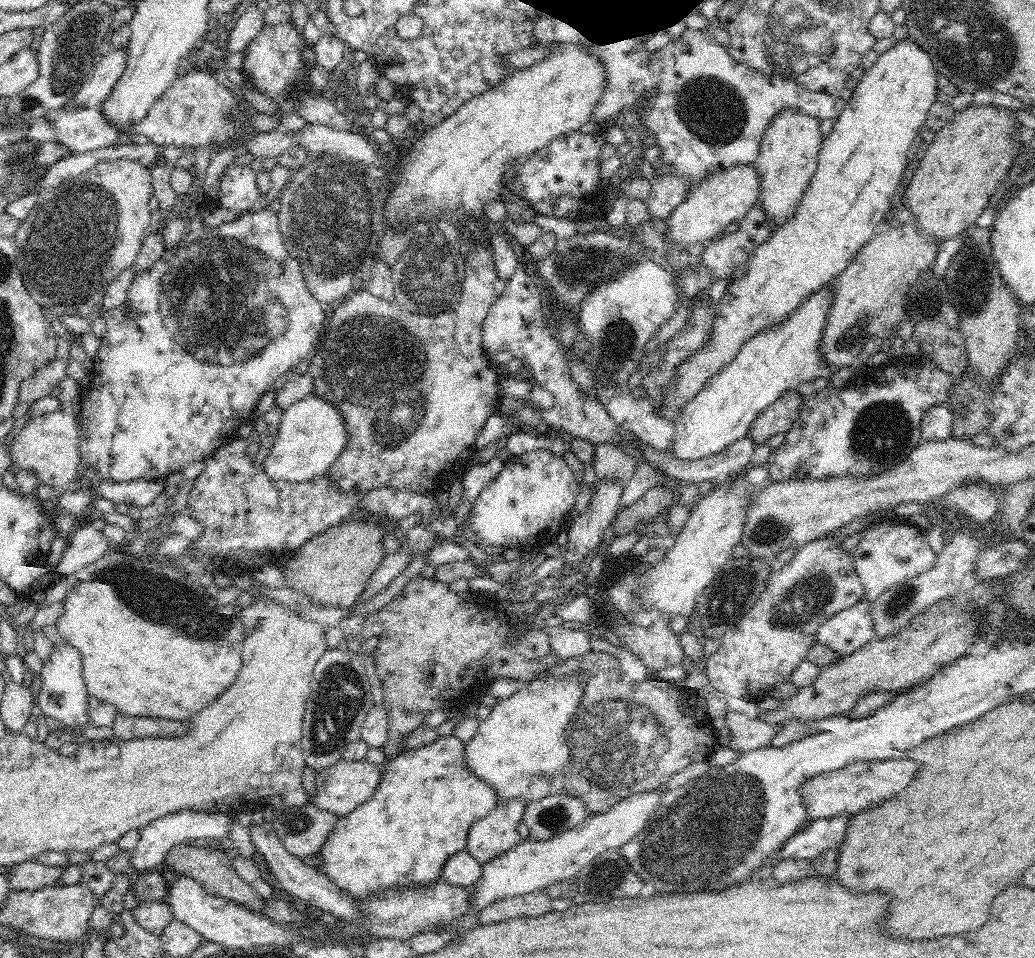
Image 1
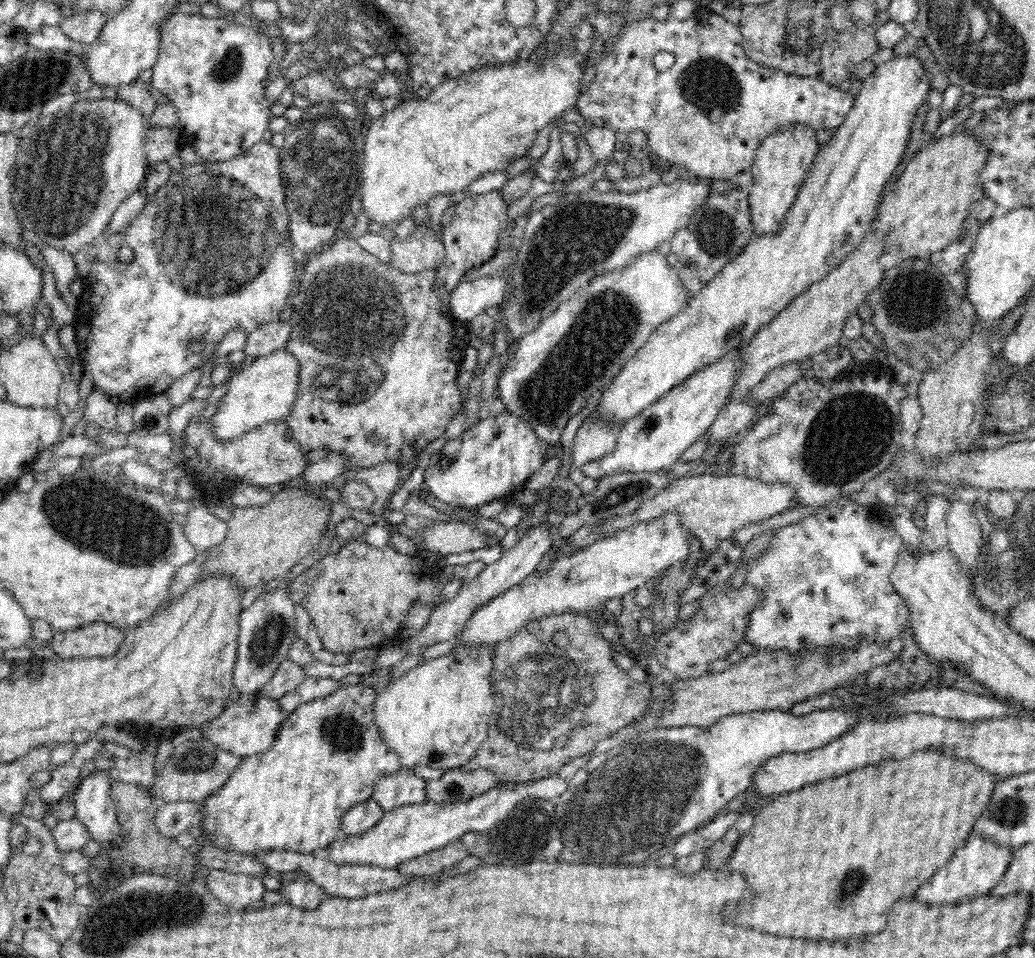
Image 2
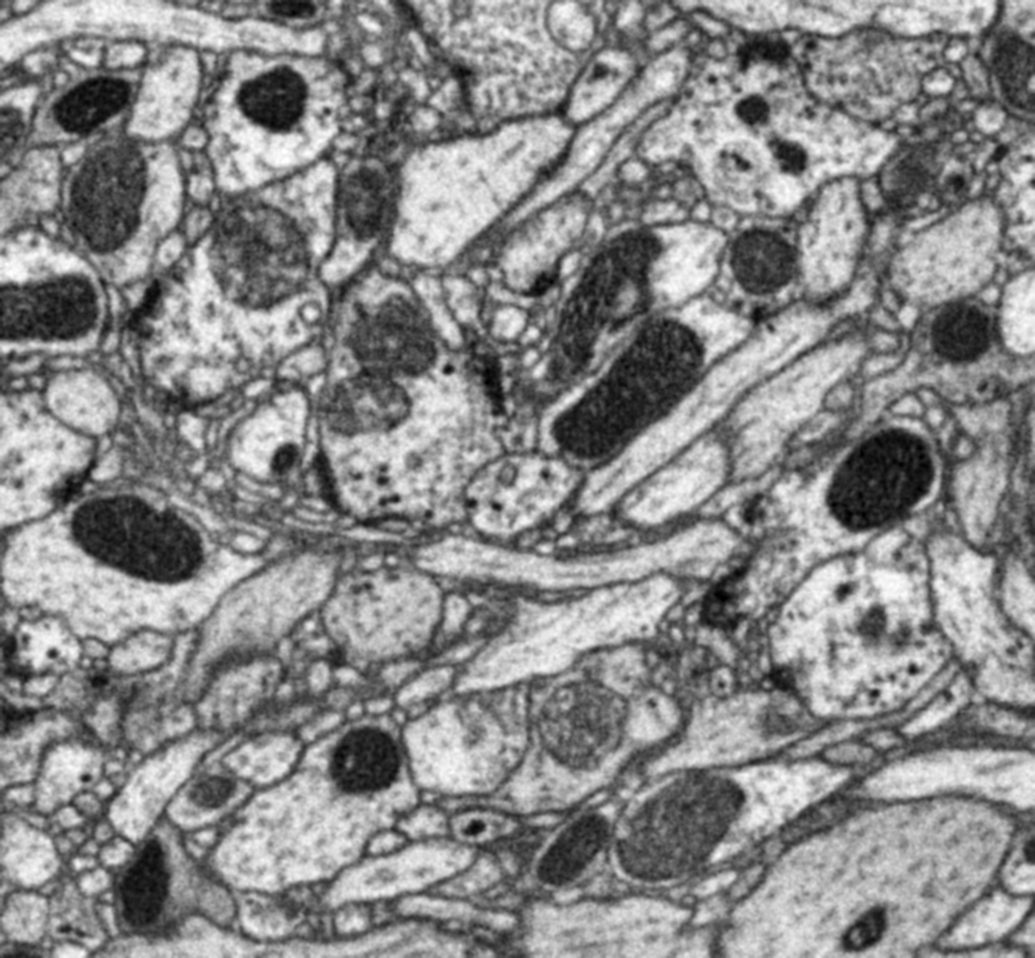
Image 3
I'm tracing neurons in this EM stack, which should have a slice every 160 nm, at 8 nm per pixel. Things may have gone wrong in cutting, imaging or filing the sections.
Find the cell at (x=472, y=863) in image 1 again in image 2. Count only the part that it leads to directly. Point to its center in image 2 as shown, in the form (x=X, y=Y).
(x=359, y=819)

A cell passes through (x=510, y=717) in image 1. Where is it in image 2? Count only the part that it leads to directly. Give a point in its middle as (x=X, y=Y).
(x=438, y=715)

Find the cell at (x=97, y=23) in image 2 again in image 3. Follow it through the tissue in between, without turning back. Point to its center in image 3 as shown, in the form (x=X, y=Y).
(x=118, y=56)

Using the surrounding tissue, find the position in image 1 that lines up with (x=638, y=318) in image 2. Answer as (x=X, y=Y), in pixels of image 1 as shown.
(x=650, y=346)

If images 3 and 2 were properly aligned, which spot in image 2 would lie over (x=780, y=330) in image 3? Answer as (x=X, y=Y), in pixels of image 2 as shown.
(x=729, y=301)

